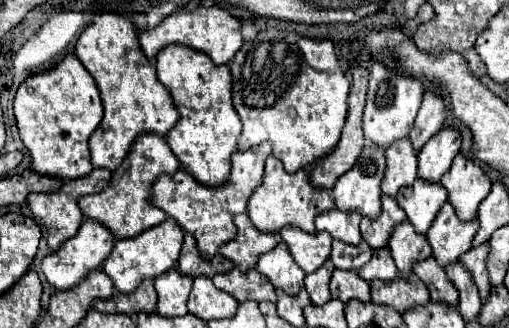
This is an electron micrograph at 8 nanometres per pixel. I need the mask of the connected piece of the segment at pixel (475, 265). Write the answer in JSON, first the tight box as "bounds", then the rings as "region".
{"bounds":[462,244,490,302],"region":[[[482,244],[482,248],[470,248],[466,256],[462,256],[464,268],[470,272],[474,284],[480,290],[482,302],[490,296],[490,282],[488,282],[488,272],[486,272],[486,256],[488,256],[488,244]]]}

